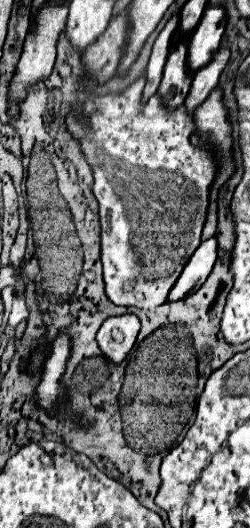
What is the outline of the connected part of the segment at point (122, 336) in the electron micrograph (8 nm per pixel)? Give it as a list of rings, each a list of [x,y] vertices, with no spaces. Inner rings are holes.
[[[121,314],[107,318],[97,332],[101,352],[115,364],[123,362],[137,340],[139,328],[141,328],[139,318],[135,314]]]

